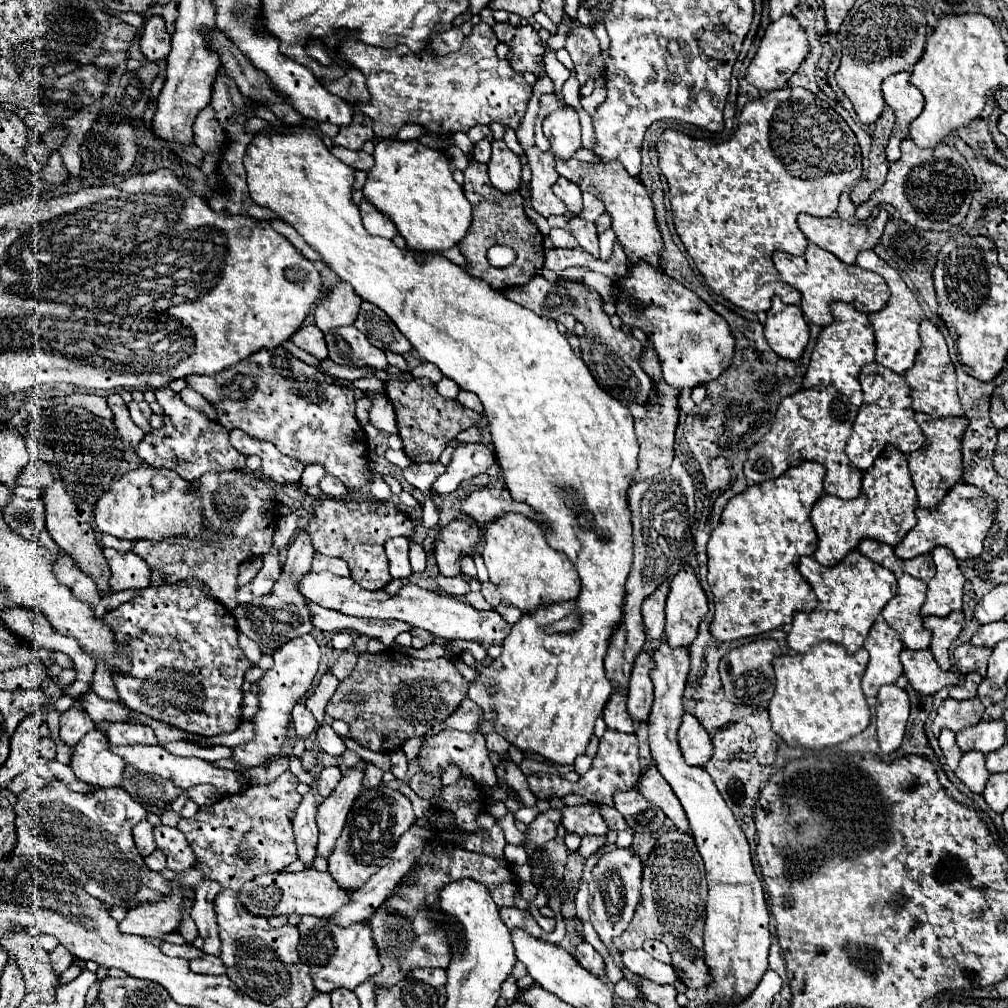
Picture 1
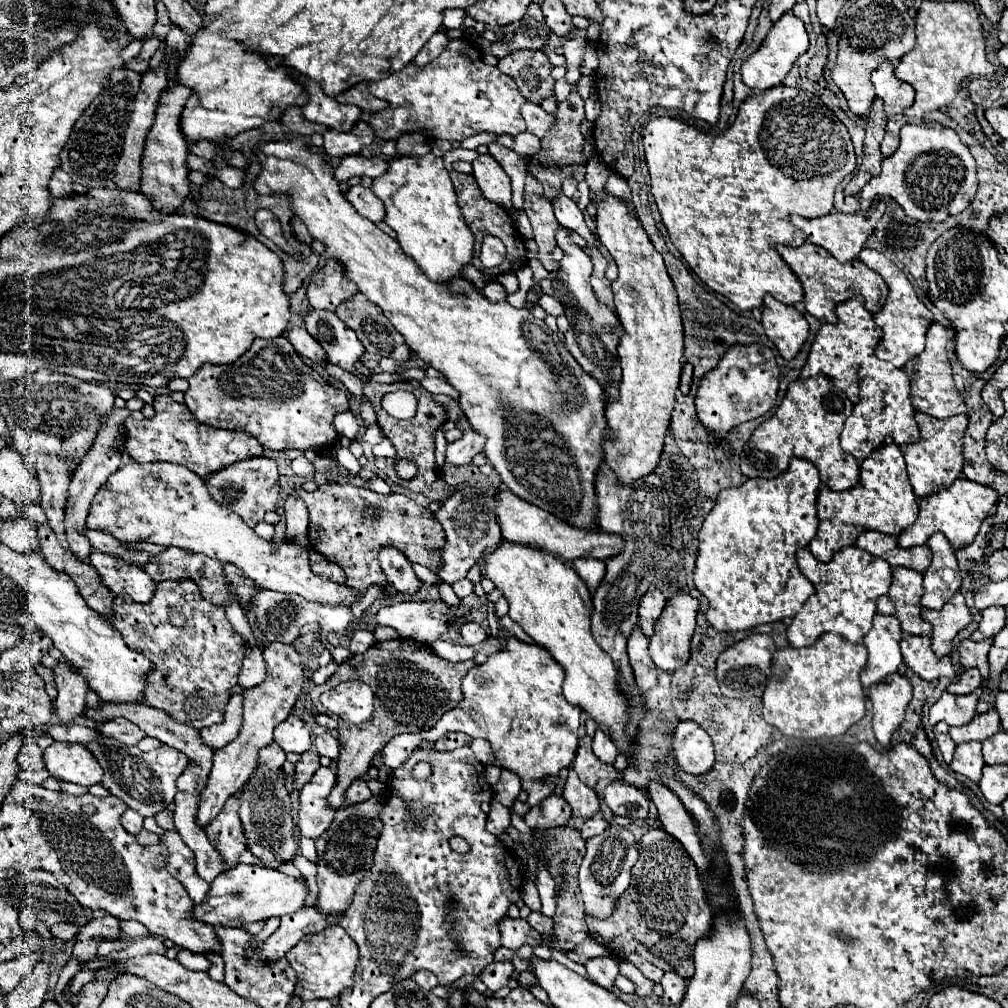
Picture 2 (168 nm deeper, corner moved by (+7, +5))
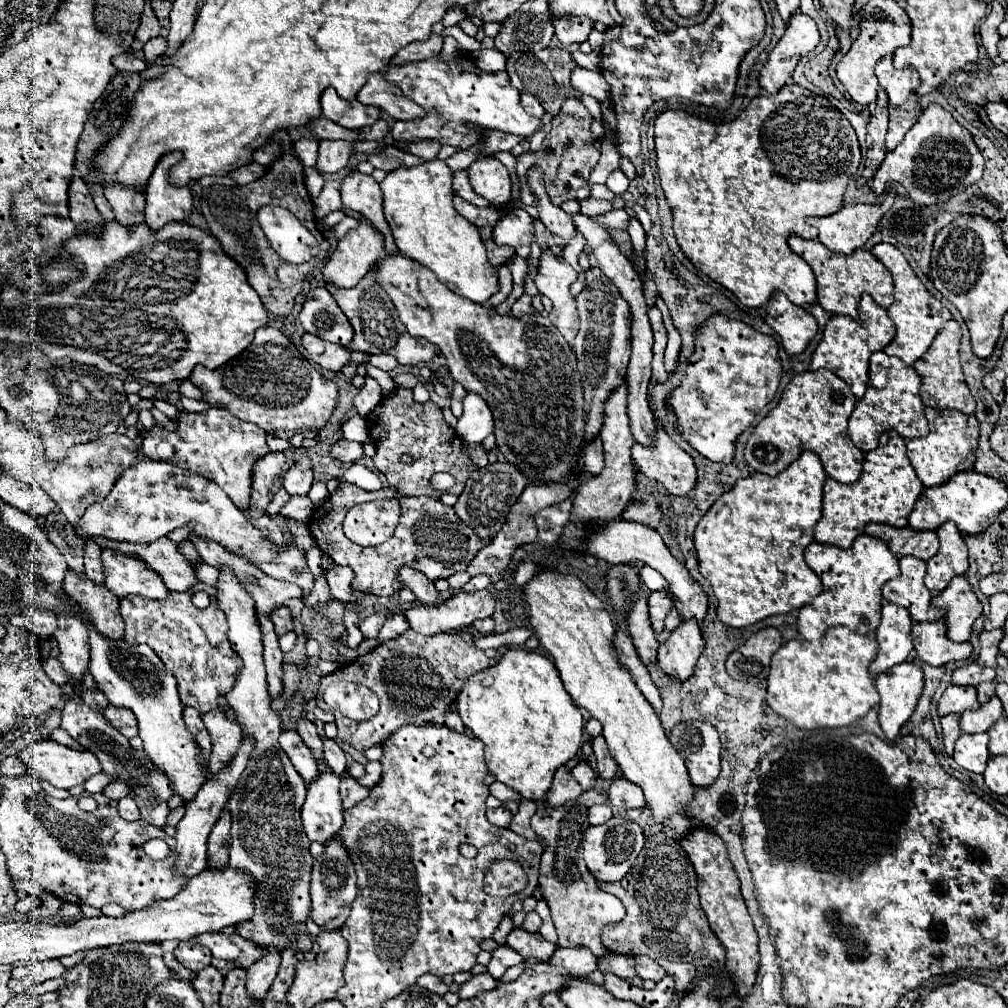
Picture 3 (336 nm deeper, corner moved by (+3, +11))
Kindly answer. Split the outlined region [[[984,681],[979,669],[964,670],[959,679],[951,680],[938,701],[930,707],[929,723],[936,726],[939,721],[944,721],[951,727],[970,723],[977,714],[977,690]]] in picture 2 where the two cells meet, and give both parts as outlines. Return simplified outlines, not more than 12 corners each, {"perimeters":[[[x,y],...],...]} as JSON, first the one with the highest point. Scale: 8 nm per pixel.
{"perimeters":[[[979,669],[964,670],[946,690],[956,696],[977,692],[984,681]],[[945,690],[929,709],[929,723],[966,725],[977,714],[978,692]]]}

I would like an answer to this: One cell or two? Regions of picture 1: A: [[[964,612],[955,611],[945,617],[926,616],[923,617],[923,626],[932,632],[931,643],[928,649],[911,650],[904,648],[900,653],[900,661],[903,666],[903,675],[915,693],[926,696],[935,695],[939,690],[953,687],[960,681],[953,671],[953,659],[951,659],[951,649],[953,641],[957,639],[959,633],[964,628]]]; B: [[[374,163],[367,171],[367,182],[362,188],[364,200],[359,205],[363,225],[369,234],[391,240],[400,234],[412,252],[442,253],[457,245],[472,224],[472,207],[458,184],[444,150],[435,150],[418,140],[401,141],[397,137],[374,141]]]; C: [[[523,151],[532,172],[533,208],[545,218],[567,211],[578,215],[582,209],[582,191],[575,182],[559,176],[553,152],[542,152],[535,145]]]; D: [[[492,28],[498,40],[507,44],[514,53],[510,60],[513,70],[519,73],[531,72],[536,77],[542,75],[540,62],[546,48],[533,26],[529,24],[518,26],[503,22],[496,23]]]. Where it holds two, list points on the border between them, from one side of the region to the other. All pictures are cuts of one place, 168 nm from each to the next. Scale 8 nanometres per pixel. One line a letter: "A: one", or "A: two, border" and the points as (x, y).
A: two, border (928, 649), (931, 657), (943, 670), (952, 670)
B: two, border (363, 200), (368, 201), (378, 209), (394, 225), (398, 232)
C: two, border (560, 177), (551, 188), (567, 210)
D: one

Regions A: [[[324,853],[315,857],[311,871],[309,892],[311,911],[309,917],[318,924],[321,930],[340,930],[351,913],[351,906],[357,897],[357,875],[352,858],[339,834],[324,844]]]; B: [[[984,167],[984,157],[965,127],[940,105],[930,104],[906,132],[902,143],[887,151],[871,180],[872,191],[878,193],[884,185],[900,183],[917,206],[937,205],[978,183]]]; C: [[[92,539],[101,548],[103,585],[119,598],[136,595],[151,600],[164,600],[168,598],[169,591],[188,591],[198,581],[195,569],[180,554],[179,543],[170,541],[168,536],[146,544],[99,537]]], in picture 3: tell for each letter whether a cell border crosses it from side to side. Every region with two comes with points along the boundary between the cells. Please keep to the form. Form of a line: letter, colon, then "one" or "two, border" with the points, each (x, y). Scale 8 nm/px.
A: one
B: one
C: two, border (101, 549), (107, 547), (138, 558), (162, 579), (169, 590)

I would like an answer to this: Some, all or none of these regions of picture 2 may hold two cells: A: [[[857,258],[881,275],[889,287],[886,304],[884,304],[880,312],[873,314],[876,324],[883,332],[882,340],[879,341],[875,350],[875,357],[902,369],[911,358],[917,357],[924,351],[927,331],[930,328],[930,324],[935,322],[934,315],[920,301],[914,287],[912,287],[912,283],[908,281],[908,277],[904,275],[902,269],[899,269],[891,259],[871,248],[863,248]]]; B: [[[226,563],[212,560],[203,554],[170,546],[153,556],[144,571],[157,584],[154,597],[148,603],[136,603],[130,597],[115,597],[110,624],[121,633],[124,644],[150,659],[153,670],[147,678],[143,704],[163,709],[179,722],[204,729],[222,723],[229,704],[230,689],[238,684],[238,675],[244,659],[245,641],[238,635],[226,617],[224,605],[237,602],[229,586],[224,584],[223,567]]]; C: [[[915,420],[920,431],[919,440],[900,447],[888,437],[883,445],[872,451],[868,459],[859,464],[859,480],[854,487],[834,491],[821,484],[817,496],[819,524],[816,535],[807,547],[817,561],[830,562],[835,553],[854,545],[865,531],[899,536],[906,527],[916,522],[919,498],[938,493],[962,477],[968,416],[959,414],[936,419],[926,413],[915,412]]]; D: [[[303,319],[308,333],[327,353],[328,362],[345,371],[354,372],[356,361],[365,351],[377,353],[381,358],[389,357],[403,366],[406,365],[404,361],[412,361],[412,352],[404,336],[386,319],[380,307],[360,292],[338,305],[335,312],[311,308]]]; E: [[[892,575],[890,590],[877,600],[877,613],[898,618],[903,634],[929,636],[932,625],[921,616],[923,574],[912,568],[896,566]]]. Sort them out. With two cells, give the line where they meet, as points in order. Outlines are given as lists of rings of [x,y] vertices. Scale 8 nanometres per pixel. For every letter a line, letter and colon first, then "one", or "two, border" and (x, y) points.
A: one
B: two, border (156, 583), (165, 579), (190, 579), (198, 587), (200, 594), (206, 600), (223, 606)
C: two, border (902, 447), (902, 456), (906, 465), (906, 476), (913, 493), (918, 498)
D: two, border (335, 312), (355, 332), (357, 339), (365, 350)
E: one

